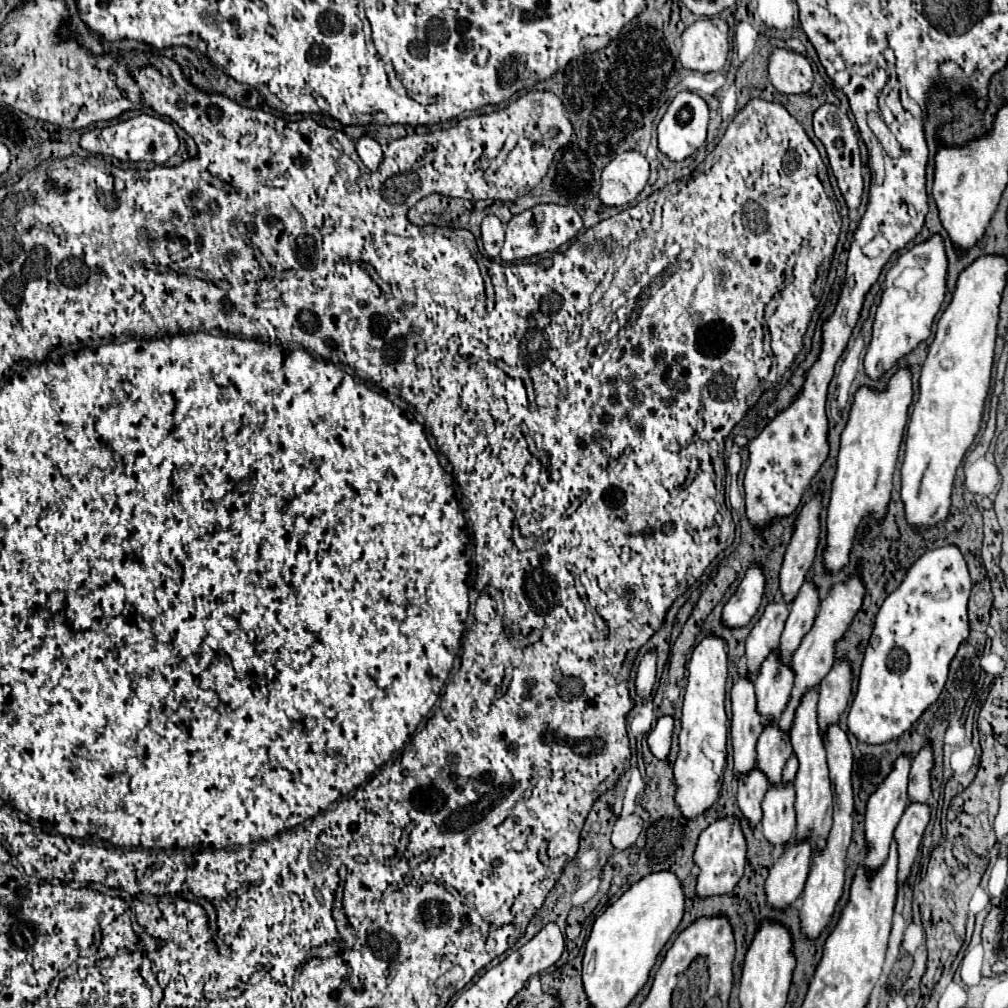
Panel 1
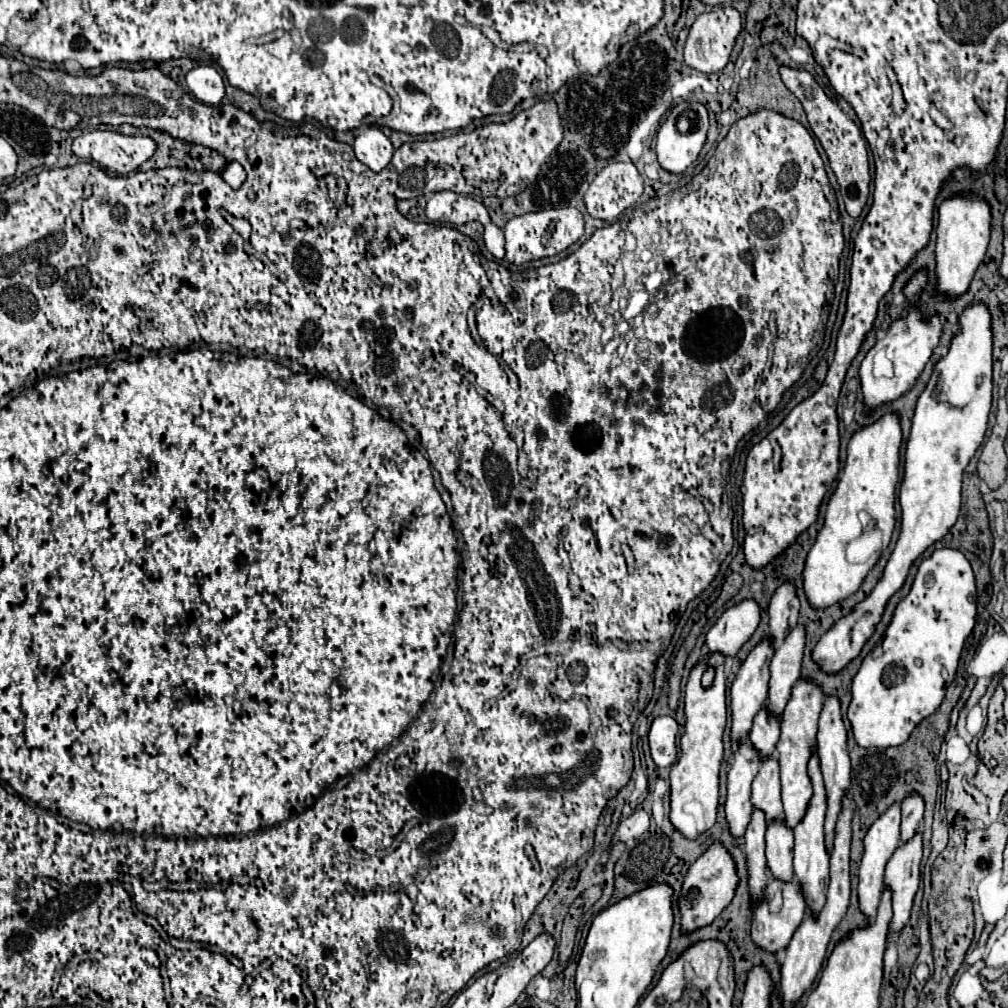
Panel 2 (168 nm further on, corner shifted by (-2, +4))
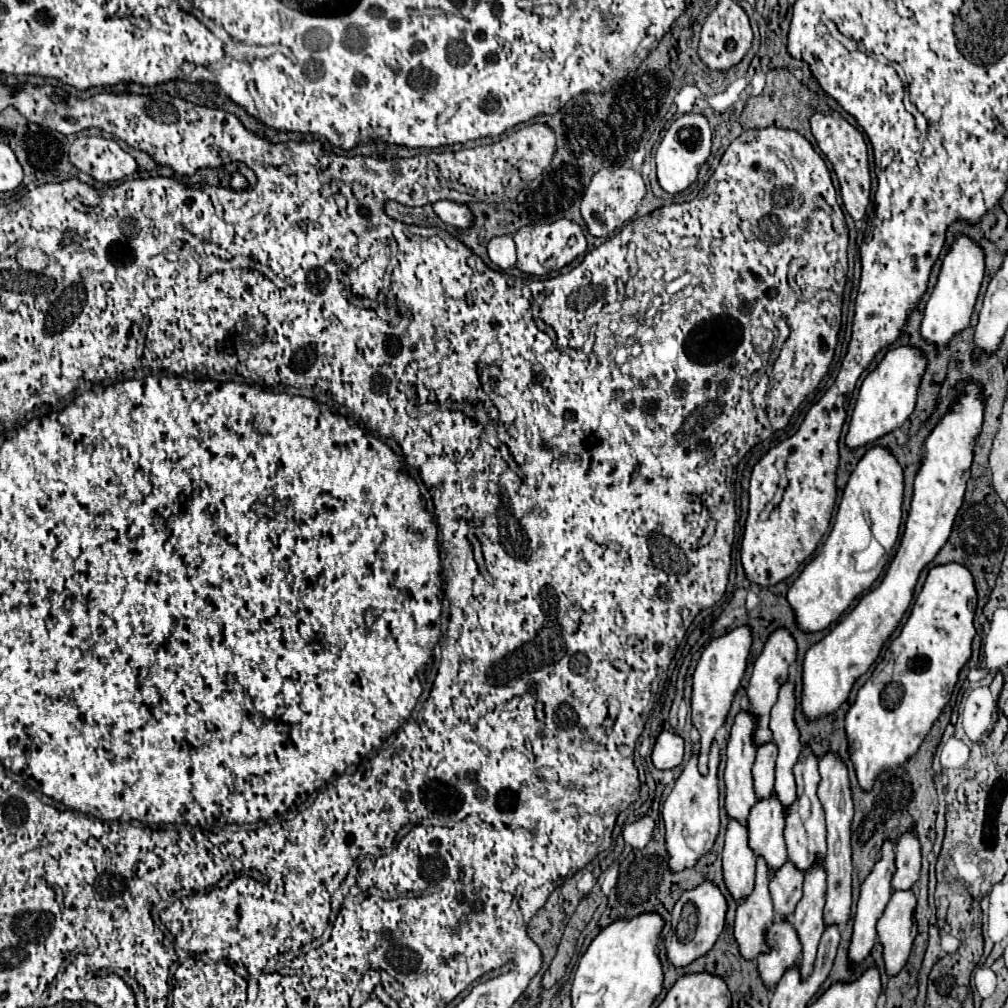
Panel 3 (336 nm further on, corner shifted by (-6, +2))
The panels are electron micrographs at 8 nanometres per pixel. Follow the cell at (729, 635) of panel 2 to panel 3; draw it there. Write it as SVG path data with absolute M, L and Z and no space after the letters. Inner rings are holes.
M737 627L731 633L713 639L707 649L703 651L695 675L693 675L693 699L691 699L691 721L693 727L699 731L699 773L705 775L707 773L707 757L709 757L709 749L715 741L717 731L723 727L727 713L731 709L733 697L739 689L741 677L745 673L745 665L747 665L747 655L749 655L749 647L751 647L751 629L749 627Z

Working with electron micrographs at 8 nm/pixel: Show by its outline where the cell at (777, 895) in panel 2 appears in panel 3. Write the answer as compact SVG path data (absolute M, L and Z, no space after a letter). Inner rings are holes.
M777 921L769 931L769 955L761 955L757 959L761 981L767 989L775 987L783 973L791 969L801 959L801 943L797 943L797 933L791 923Z

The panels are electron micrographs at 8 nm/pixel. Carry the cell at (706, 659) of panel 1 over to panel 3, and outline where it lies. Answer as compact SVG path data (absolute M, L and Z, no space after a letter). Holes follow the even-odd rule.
M697 743L693 745L693 757L677 779L671 795L667 797L661 817L665 825L665 847L667 847L667 867L671 873L693 867L715 843L719 833L719 781L717 781L719 749L713 743L709 753L709 773L701 775L697 769Z

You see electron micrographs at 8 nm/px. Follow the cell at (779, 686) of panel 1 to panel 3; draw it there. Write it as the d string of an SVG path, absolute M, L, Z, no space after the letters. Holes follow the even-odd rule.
M767 743L765 747L757 749L757 759L753 765L753 781L755 781L757 799L769 799L773 795L775 759L777 759L777 745L775 743Z

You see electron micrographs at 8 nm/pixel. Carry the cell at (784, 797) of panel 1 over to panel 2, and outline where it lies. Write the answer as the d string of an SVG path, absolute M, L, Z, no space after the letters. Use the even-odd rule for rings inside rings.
M785 819L767 823L767 865L773 877L781 881L793 879L793 829L785 825Z

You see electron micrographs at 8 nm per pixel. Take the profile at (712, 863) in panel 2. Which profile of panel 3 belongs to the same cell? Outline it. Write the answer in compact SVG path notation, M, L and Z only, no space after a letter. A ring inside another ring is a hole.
M709 881L701 883L699 887L691 889L691 891L683 891L683 895L679 897L679 901L675 903L675 907L671 911L671 931L665 939L669 963L673 967L687 967L695 959L703 957L713 947L713 943L717 941L717 937L723 931L725 911L727 911L725 897Z

